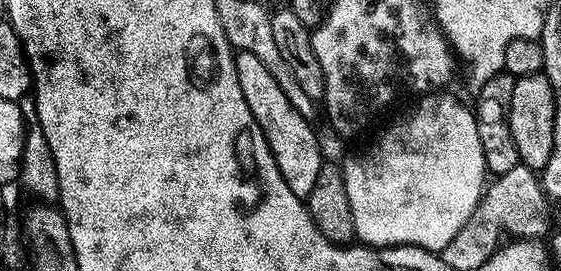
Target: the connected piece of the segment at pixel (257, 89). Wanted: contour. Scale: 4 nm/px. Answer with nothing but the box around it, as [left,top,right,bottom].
[235,51,322,198]

